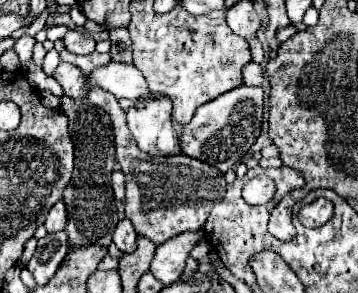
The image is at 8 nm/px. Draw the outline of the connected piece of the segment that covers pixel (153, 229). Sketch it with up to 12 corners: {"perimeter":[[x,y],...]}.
{"perimeter":[[118,99],[112,115],[126,173],[126,217],[160,245],[202,229],[224,175],[184,153],[140,151]]}

